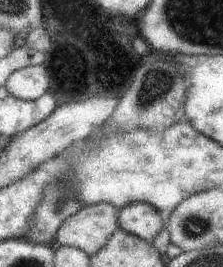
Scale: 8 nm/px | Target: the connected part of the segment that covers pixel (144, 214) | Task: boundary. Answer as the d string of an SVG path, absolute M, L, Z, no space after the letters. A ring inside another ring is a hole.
M130 203L118 209L118 228L150 242L163 227L163 214L163 211L156 210L152 205Z

